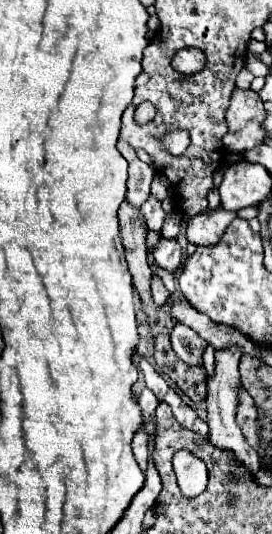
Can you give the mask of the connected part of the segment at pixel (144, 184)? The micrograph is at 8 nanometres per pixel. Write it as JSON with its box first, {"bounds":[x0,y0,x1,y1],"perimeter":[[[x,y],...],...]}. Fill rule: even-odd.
{"bounds":[118,140,154,208],"perimeter":[[[118,140],[118,150],[128,160],[128,184],[126,184],[128,192],[126,192],[126,200],[134,208],[140,208],[150,196],[150,184],[152,184],[152,178],[154,178],[154,170],[148,164],[140,162],[134,148],[130,144],[126,144],[124,140]]]}

